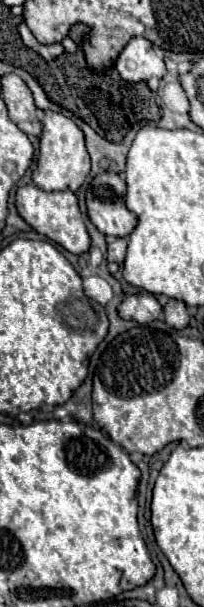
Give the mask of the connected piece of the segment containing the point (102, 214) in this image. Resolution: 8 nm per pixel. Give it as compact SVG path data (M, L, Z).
M95 176L85 192L87 216L105 236L125 238L133 232L137 216L125 206L125 182L121 176Z

